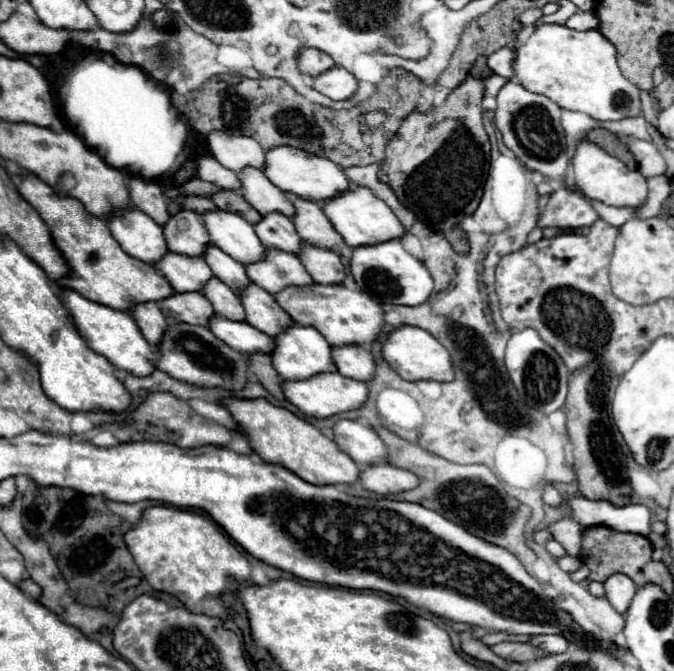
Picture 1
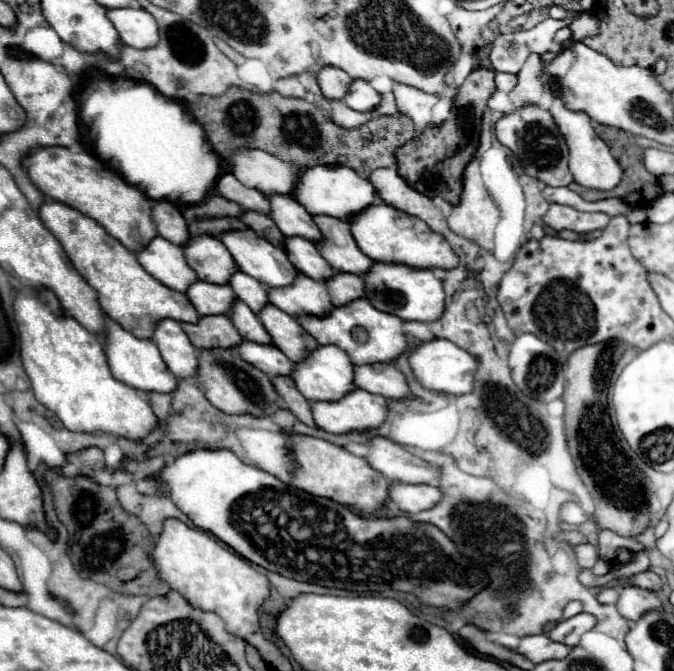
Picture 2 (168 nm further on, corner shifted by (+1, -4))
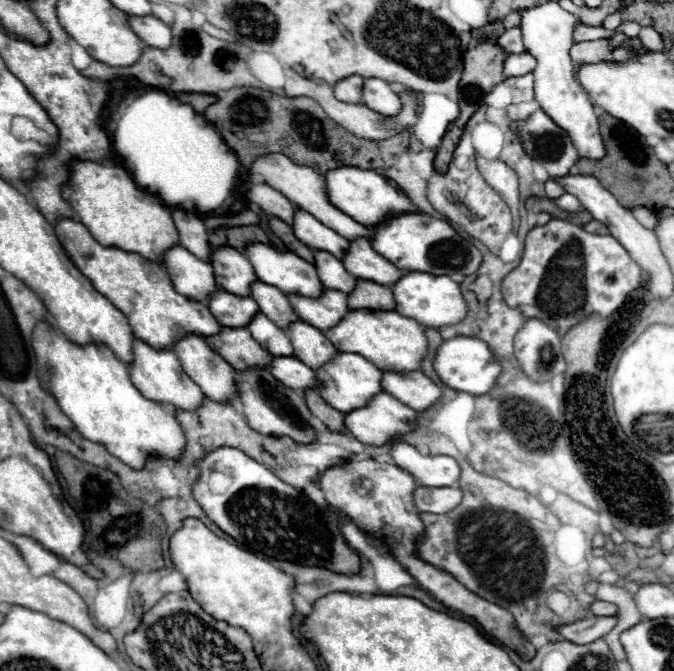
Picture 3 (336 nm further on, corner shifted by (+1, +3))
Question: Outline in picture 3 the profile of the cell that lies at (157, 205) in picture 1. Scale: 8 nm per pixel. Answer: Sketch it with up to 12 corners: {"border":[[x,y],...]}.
{"border":[[173,210],[181,246],[209,262],[209,244],[203,218]]}

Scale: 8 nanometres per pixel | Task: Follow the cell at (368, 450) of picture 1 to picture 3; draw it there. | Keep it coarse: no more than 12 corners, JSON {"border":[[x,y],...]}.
{"border":[[393,442],[391,458],[423,486],[455,486],[457,460]]}

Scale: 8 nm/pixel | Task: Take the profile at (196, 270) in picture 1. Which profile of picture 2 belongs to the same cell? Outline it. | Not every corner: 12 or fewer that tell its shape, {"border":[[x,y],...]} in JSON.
{"border":[[191,283],[185,295],[199,315],[223,315],[235,293],[229,285]]}

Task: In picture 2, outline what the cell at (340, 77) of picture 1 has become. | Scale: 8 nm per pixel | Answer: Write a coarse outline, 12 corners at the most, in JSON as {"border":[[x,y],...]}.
{"border":[[361,79],[351,81],[343,103],[355,111],[379,105],[379,93]]}

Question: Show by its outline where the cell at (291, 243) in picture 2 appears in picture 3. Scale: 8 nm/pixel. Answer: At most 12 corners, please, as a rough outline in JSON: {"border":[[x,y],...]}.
{"border":[[315,252],[325,288],[351,292],[355,276],[329,252]]}

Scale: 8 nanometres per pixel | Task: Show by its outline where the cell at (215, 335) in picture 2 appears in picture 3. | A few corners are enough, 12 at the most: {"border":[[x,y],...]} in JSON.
{"border":[[247,328],[205,342],[237,372],[267,368],[271,354]]}

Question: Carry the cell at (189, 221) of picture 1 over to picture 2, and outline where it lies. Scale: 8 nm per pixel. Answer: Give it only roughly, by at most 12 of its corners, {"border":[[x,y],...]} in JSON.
{"border":[[211,235],[181,245],[201,281],[227,283],[237,269],[225,245]]}

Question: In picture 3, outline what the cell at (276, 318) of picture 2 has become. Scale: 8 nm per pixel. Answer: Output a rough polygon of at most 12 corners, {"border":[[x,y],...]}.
{"border":[[307,322],[287,334],[295,356],[313,370],[327,364],[337,348]]}

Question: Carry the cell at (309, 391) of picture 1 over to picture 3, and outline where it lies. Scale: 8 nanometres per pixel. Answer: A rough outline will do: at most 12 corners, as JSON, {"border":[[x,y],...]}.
{"border":[[391,394],[345,414],[363,444],[383,446],[415,428],[417,412]]}

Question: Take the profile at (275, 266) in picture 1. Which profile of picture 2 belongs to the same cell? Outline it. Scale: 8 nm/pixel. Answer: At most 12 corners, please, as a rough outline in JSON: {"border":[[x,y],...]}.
{"border":[[303,273],[269,287],[275,307],[291,317],[333,309],[325,283]]}

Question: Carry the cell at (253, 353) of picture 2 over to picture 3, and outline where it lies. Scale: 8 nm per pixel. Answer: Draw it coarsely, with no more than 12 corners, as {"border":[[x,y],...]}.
{"border":[[273,358],[271,374],[291,390],[319,388],[297,358]]}

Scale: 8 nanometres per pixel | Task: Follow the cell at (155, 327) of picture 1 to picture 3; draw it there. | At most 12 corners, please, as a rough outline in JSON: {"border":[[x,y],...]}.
{"border":[[199,336],[175,354],[211,400],[231,402],[237,372]]}

